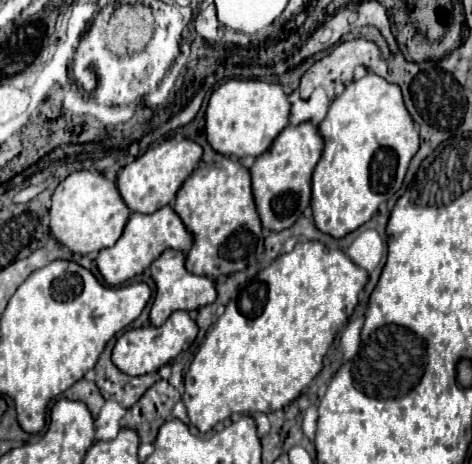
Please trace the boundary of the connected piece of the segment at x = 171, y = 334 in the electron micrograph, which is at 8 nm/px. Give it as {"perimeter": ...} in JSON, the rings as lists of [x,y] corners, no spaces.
{"perimeter":[[[174,312],[162,326],[144,326],[126,330],[114,346],[112,362],[130,376],[142,376],[148,372],[158,372],[160,366],[174,360],[180,352],[186,352],[198,334],[196,322],[188,316],[188,312]]]}

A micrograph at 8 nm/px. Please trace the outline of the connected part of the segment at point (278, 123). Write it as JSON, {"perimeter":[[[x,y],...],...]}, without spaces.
{"perimeter":[[[232,78],[224,82],[210,96],[206,108],[206,140],[208,144],[224,156],[262,156],[272,140],[288,126],[290,122],[290,100],[284,88],[276,82],[263,79]]]}

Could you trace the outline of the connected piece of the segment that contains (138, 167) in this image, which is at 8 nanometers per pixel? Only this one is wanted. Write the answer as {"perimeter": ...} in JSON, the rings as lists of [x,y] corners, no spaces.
{"perimeter":[[[174,135],[165,139],[162,144],[158,144],[156,148],[150,148],[146,154],[136,158],[132,164],[124,166],[118,174],[116,186],[118,186],[126,206],[132,212],[140,212],[140,214],[152,214],[152,212],[160,210],[162,206],[168,206],[176,198],[180,184],[184,184],[184,180],[188,180],[188,176],[200,164],[202,152],[204,150],[200,144]]]}

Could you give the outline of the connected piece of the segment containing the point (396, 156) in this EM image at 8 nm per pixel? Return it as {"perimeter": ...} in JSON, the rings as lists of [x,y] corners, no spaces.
{"perimeter":[[[366,74],[364,78],[354,80],[350,86],[346,86],[342,96],[332,100],[326,118],[320,122],[320,134],[324,138],[324,152],[312,176],[314,222],[320,232],[334,238],[344,238],[346,234],[364,226],[378,212],[380,204],[388,202],[402,188],[408,164],[418,152],[420,138],[408,110],[404,108],[400,88],[376,74]]]}

